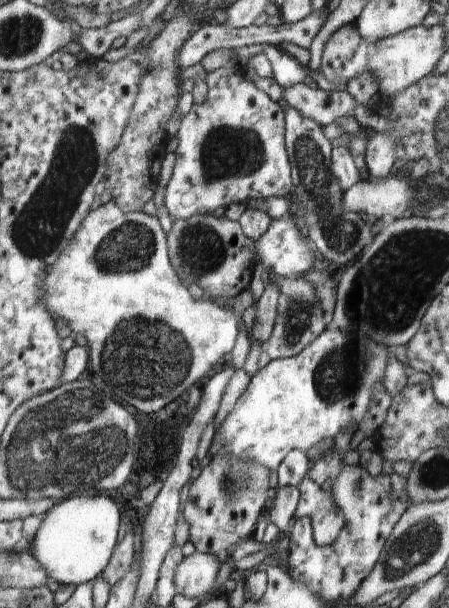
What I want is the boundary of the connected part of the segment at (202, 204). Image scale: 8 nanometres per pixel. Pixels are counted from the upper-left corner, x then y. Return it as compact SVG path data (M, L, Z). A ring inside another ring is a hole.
M233 58L217 71L208 72L206 84L206 101L194 103L188 115L182 119L177 135L174 173L166 190L162 192L163 203L172 221L192 219L192 215L214 215L218 208L227 209L232 203L246 205L250 199L292 197L294 183L286 152L283 108L274 103L269 94L260 91L250 79L246 79L246 71Z

